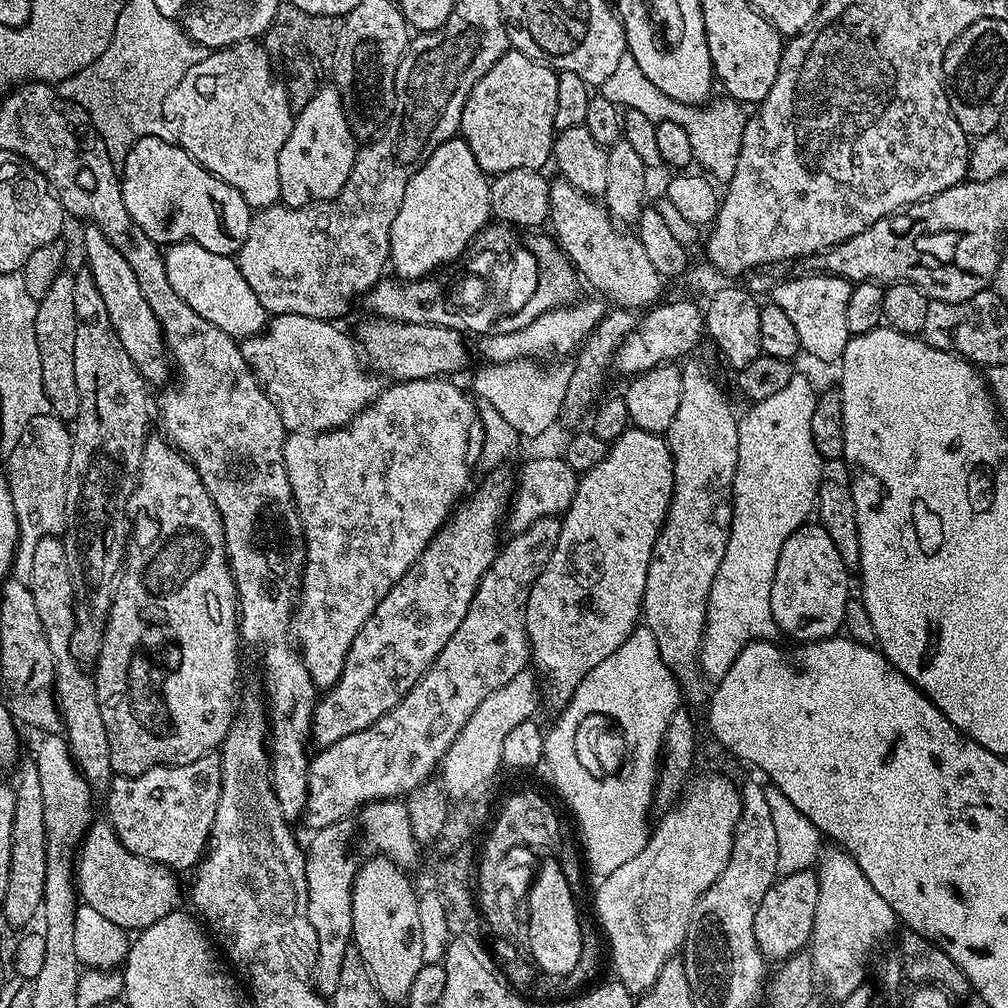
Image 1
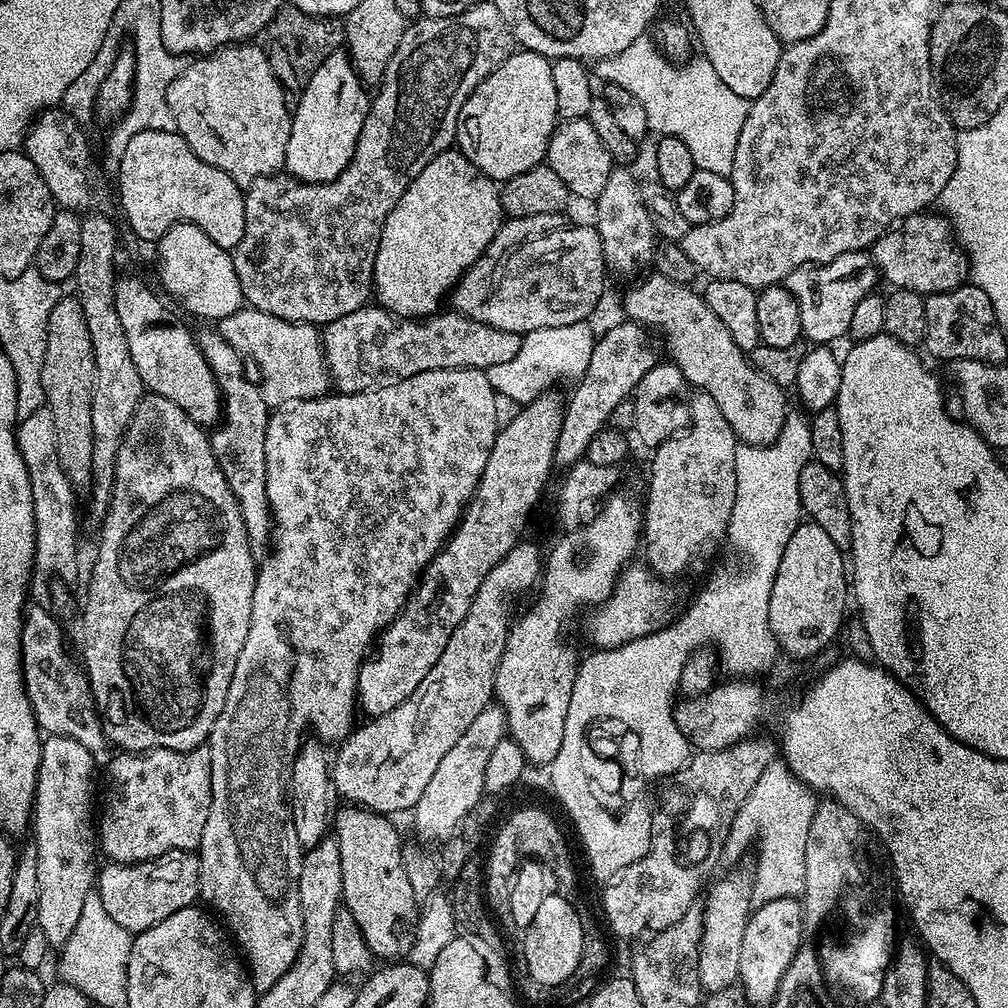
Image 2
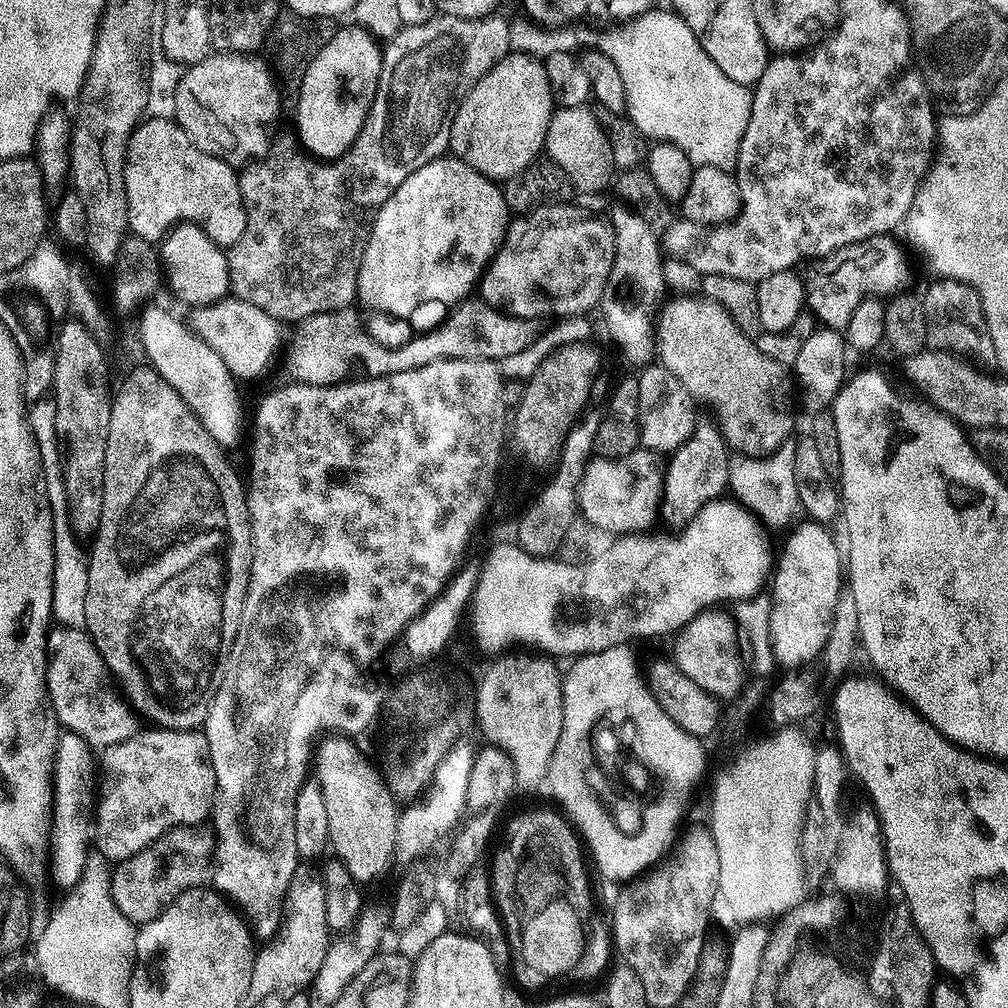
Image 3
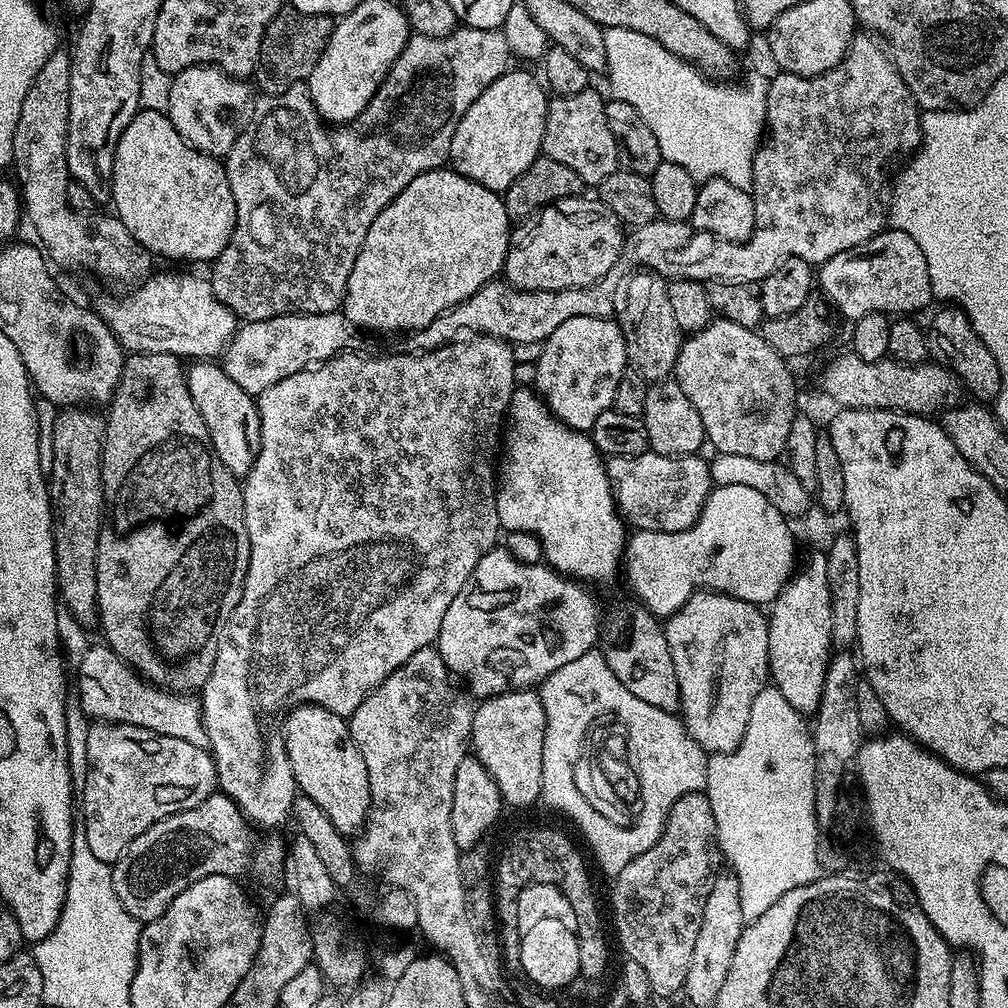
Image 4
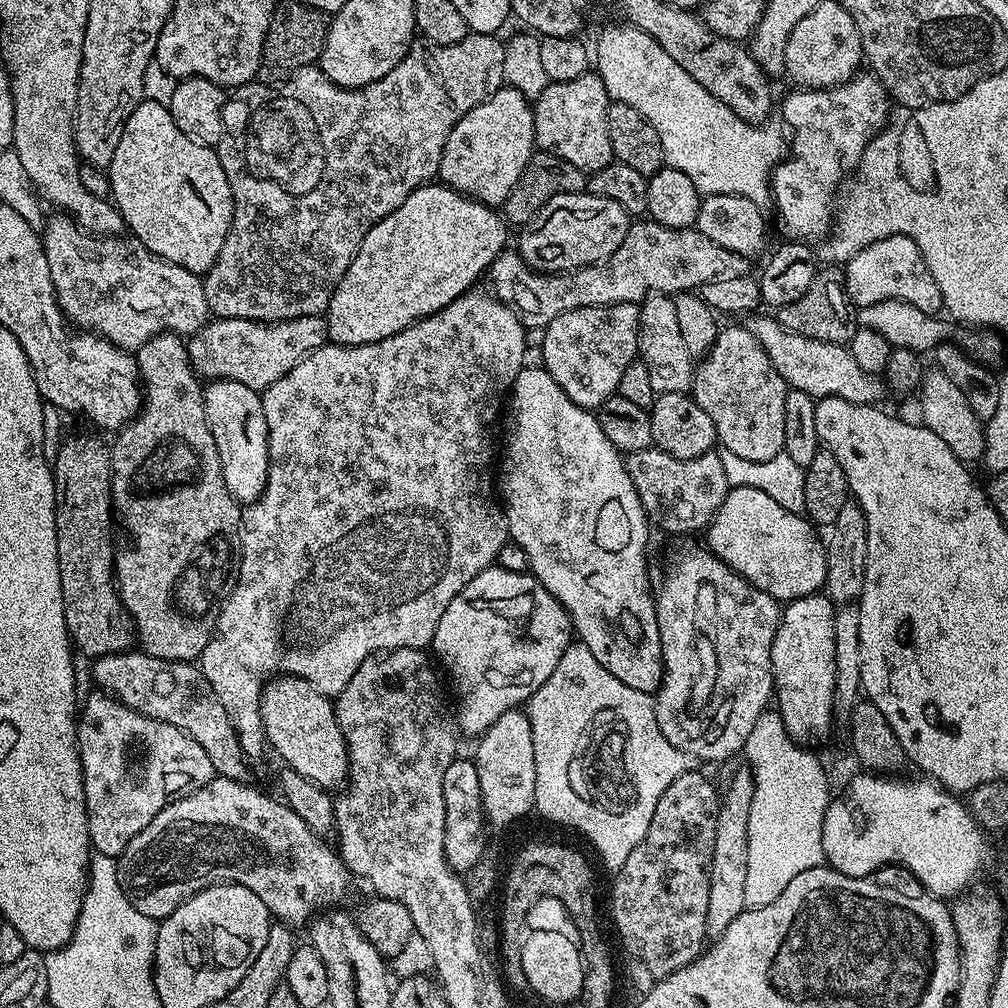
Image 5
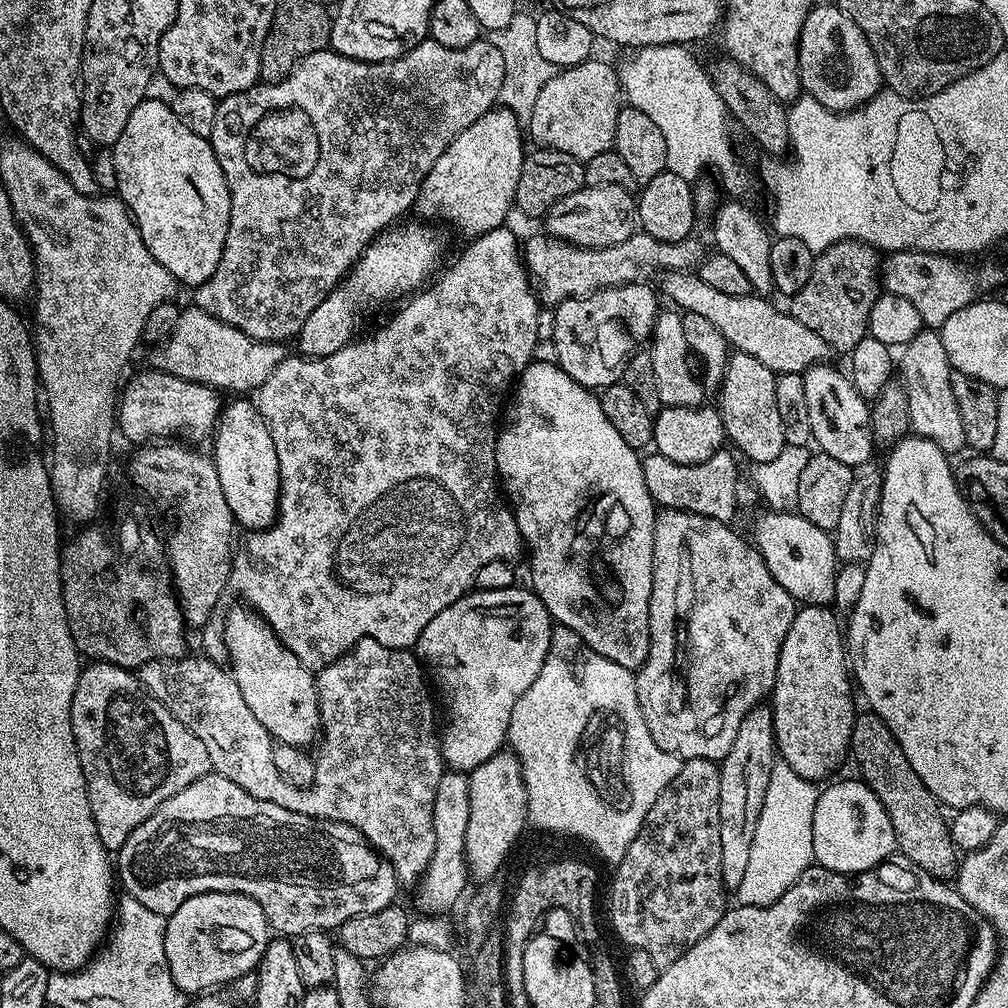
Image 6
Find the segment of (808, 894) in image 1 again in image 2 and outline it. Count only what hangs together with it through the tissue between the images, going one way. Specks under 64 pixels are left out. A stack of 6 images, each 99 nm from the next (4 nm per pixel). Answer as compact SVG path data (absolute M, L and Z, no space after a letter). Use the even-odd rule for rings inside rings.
M795 896L766 900L749 915L740 947L739 983L745 993L761 992L768 998L775 997L782 970L793 967L800 939L806 936L801 901Z

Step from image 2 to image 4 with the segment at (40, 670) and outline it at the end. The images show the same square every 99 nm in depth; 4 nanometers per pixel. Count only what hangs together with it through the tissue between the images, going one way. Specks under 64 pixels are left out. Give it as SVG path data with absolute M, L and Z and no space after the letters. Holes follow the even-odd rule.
M103 642L93 643L86 658L78 665L74 688L80 691L80 704L88 716L109 724L133 724L154 730L170 738L182 738L194 746L207 749L208 734L204 725L204 710L195 695L181 694L149 684L135 668Z

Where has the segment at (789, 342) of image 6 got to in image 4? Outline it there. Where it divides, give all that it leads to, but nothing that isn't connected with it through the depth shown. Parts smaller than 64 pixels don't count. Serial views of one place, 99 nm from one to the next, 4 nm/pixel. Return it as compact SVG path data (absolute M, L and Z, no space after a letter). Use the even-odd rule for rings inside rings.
M851 354L836 356L820 376L820 388L845 408L881 408L891 412L909 412L912 416L931 417L961 403L962 385L948 368L935 362L900 364L891 358L866 362Z

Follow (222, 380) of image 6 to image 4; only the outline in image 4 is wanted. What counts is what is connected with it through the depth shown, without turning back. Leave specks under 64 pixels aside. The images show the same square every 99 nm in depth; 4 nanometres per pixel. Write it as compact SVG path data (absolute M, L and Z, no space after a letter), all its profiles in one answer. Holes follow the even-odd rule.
M343 311L326 314L302 314L295 312L289 316L275 316L265 320L249 320L237 327L228 347L222 353L222 367L242 390L254 398L261 392L317 364L339 356L349 347L350 325Z

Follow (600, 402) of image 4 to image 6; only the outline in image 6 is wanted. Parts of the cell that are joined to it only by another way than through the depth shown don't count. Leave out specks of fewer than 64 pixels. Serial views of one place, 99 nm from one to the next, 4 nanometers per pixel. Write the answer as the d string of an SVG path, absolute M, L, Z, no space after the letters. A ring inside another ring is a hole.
M644 282L635 284L623 284L613 288L603 288L597 292L591 292L588 296L576 296L573 300L563 300L555 305L552 321L554 330L552 340L557 344L558 358L556 363L574 382L578 382L584 388L603 390L611 384L617 383L624 375L624 365L632 357L633 352L641 347L640 344L649 339L652 327L656 321L658 305L656 296L648 289Z

